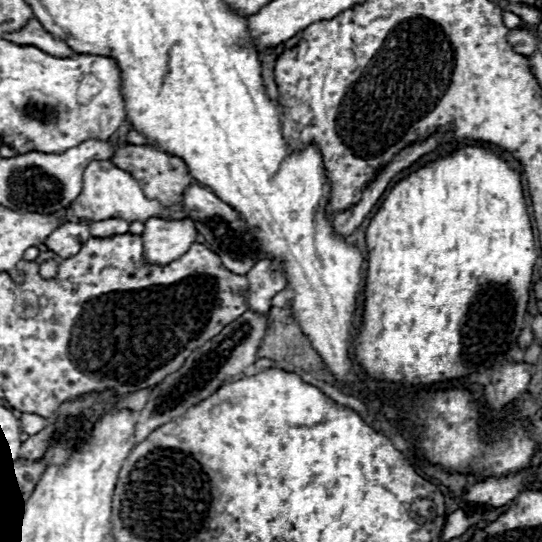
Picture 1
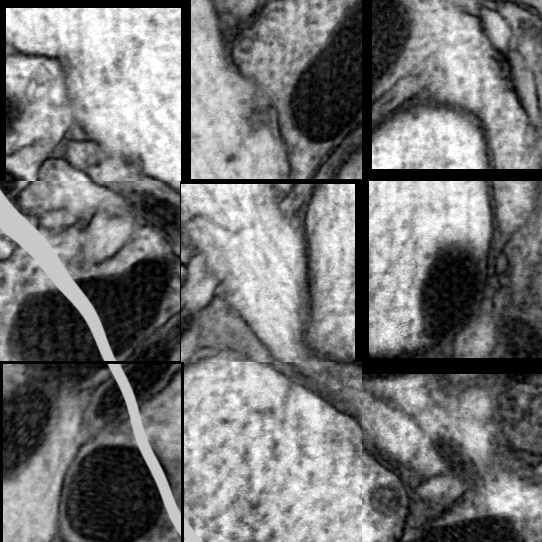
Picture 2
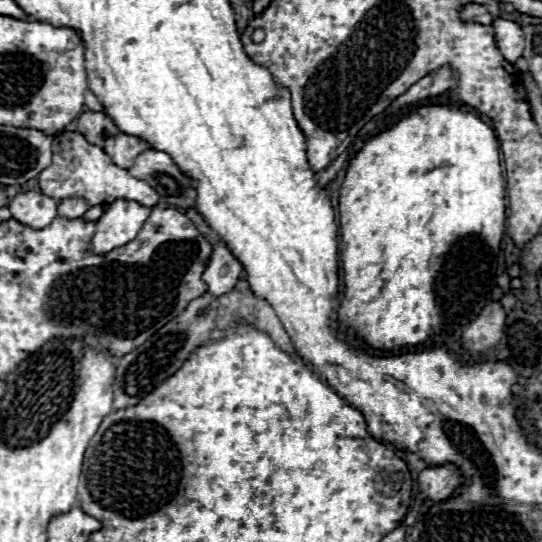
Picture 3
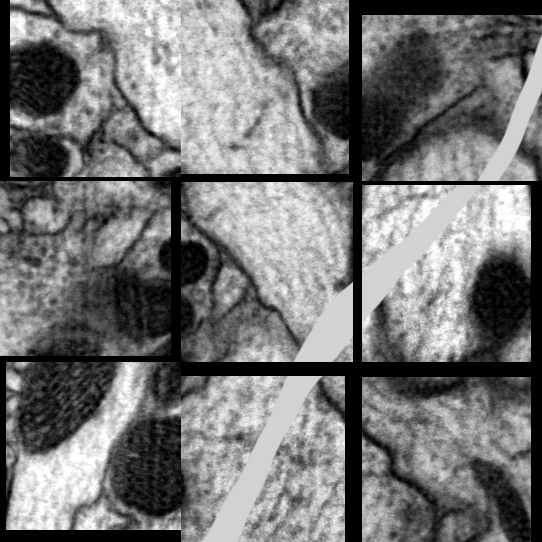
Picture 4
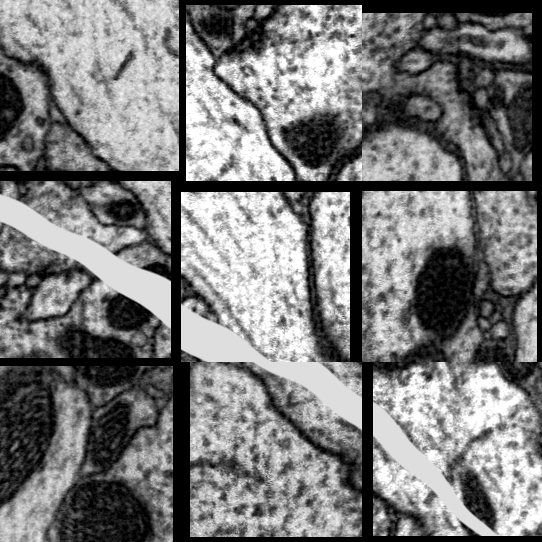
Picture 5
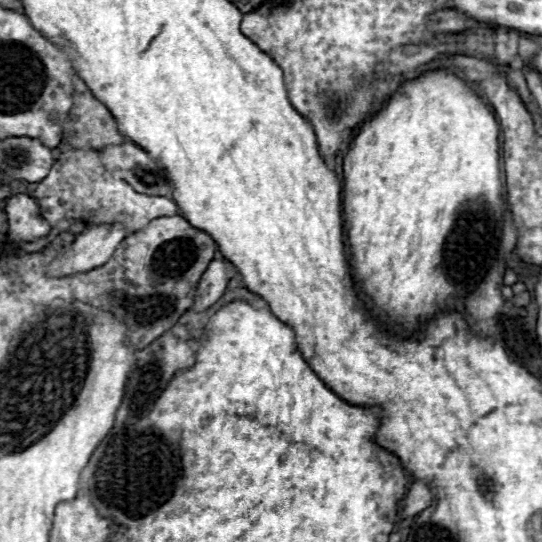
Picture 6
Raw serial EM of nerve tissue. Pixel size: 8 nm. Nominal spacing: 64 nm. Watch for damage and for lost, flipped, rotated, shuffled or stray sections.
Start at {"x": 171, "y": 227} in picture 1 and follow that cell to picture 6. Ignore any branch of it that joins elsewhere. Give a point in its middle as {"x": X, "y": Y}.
{"x": 92, "y": 248}

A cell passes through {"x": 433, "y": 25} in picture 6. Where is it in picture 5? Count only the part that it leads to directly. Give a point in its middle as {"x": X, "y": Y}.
{"x": 415, "y": 61}

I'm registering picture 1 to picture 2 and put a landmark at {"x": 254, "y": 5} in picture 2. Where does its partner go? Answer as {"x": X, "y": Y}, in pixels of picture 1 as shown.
{"x": 296, "y": 25}

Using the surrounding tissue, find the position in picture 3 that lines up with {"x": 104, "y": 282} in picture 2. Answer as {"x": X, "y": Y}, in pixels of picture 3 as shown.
{"x": 125, "y": 263}

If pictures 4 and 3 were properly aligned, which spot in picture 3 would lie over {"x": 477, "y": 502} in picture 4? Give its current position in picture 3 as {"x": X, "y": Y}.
{"x": 448, "y": 461}

